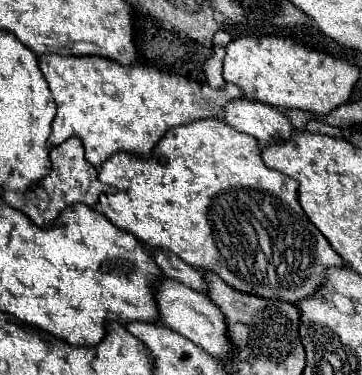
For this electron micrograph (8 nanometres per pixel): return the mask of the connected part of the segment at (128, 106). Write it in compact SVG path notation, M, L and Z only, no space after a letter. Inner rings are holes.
M48 53L40 57L40 69L58 105L50 143L60 145L70 137L80 137L84 141L86 161L96 169L118 151L146 159L150 157L154 143L158 143L168 129L198 119L222 117L224 105L242 97L242 91L232 83L212 89L210 85L204 87L180 75L160 73L154 67L122 67L104 57L66 57Z

